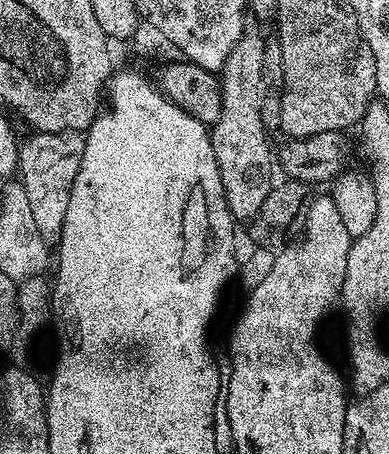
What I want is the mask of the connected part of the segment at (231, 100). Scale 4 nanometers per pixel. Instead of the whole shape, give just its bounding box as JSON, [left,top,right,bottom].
[210,28,273,223]

